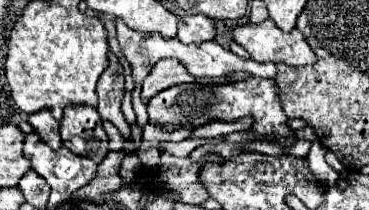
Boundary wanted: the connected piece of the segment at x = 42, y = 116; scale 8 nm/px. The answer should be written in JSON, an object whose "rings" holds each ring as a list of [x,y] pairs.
{"rings":[[[42,109],[34,115],[30,115],[28,123],[34,127],[34,131],[42,137],[42,141],[46,145],[50,145],[52,149],[60,149],[62,141],[60,141],[60,123],[52,117],[52,113],[48,109]]]}

